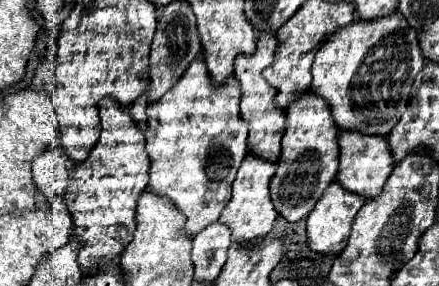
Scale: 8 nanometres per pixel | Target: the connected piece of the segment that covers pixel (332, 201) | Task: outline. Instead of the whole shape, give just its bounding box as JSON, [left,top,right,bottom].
[307,180,365,254]

